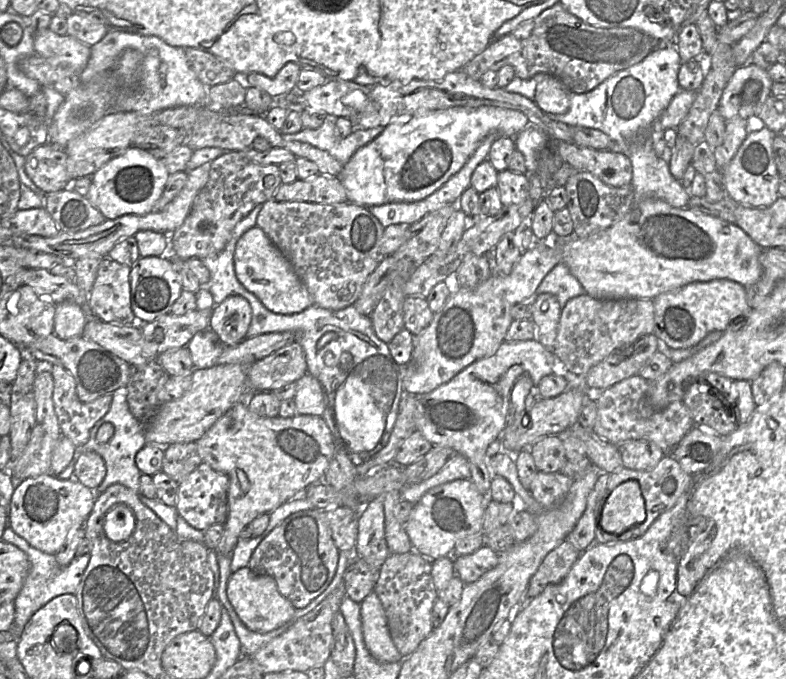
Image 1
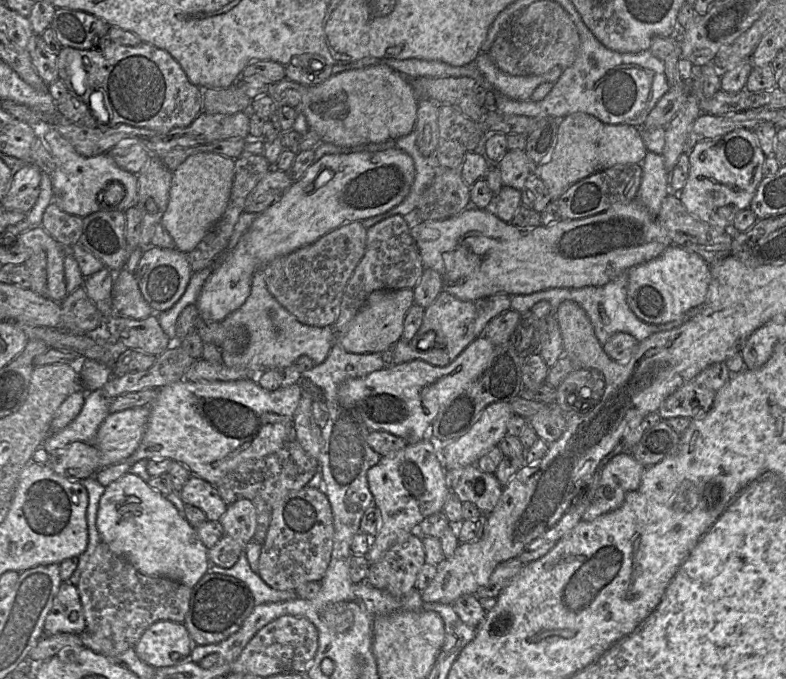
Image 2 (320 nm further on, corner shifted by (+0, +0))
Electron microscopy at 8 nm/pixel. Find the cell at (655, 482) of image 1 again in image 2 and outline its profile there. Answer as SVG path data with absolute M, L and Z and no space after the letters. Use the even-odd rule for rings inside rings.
M628 451L613 457L602 471L594 498L585 510L582 520L592 521L619 508L625 495L639 488L645 470Z

